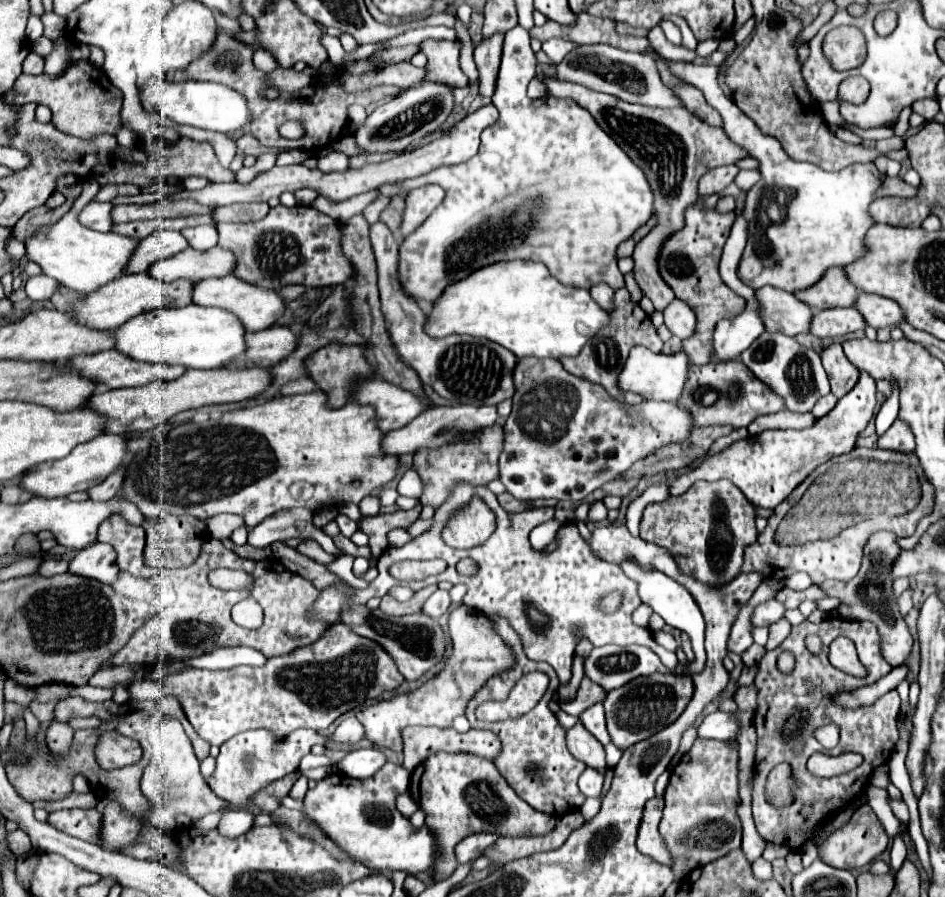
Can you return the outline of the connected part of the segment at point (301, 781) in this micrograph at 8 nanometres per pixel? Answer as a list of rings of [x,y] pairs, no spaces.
[[[300,775],[298,781],[294,783],[292,791],[290,791],[290,797],[294,797],[294,799],[302,799],[302,797],[306,795],[306,791],[308,791],[308,777]]]

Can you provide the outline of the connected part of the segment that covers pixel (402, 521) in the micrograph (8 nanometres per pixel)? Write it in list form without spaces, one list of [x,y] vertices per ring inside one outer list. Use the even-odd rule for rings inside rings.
[[[414,507],[410,511],[394,511],[394,513],[380,513],[374,517],[364,517],[360,521],[360,531],[370,537],[370,567],[376,565],[378,557],[388,547],[388,531],[392,529],[408,529],[416,519],[420,517],[420,507]]]

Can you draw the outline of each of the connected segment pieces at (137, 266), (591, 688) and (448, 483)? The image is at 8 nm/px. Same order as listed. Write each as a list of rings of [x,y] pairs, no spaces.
[[[170,229],[154,231],[152,235],[148,235],[140,241],[134,259],[130,259],[130,263],[126,267],[126,273],[148,271],[156,261],[172,257],[172,255],[184,251],[186,247],[190,247],[190,243],[180,231],[170,231]]]
[[[584,677],[584,679],[582,679],[582,685],[580,685],[580,689],[578,689],[576,699],[570,701],[570,703],[562,703],[560,707],[562,707],[566,713],[578,717],[578,715],[582,715],[588,707],[592,707],[592,705],[596,705],[596,703],[602,703],[602,701],[606,699],[606,695],[608,695],[608,691],[606,691],[604,687],[598,687],[598,683],[594,683],[592,679]]]
[[[490,427],[474,447],[462,447],[462,443],[456,443],[454,447],[442,447],[442,451],[418,451],[414,455],[414,467],[418,469],[418,475],[426,483],[426,491],[420,497],[422,505],[440,507],[454,491],[458,483],[470,483],[474,487],[486,485],[492,479],[498,479],[498,457],[502,451],[502,427]]]

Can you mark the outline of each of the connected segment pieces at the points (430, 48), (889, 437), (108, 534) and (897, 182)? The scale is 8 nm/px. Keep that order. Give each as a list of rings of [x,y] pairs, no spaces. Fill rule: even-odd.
[[[424,39],[420,49],[428,57],[428,79],[446,79],[452,87],[466,87],[468,78],[460,67],[460,43],[458,41],[438,41]]]
[[[896,419],[894,425],[878,439],[878,447],[882,449],[892,449],[892,451],[906,451],[912,453],[914,451],[914,433],[910,429],[908,423],[904,423],[902,419]]]
[[[114,513],[102,521],[98,527],[98,541],[108,543],[118,553],[118,567],[134,577],[150,577],[152,567],[142,563],[144,553],[144,529],[138,525],[130,525],[122,515]]]
[[[894,177],[894,179],[886,179],[886,183],[882,183],[882,187],[878,189],[878,197],[884,197],[884,195],[896,195],[896,197],[914,197],[918,195],[918,187],[912,187],[908,185],[906,181],[902,181],[900,177]]]

